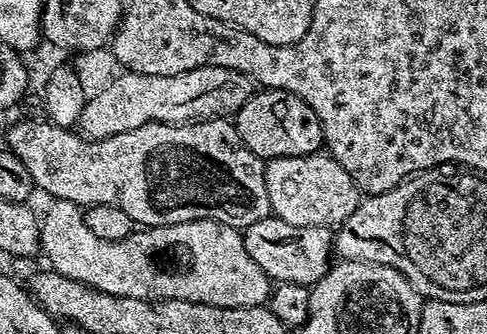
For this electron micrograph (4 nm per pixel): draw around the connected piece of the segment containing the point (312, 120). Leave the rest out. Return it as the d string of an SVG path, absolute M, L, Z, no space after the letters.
M269 89L255 90L250 100L236 112L236 126L246 148L263 161L312 154L323 146L322 126L316 113L312 113L310 106L300 97L296 97L296 93Z

